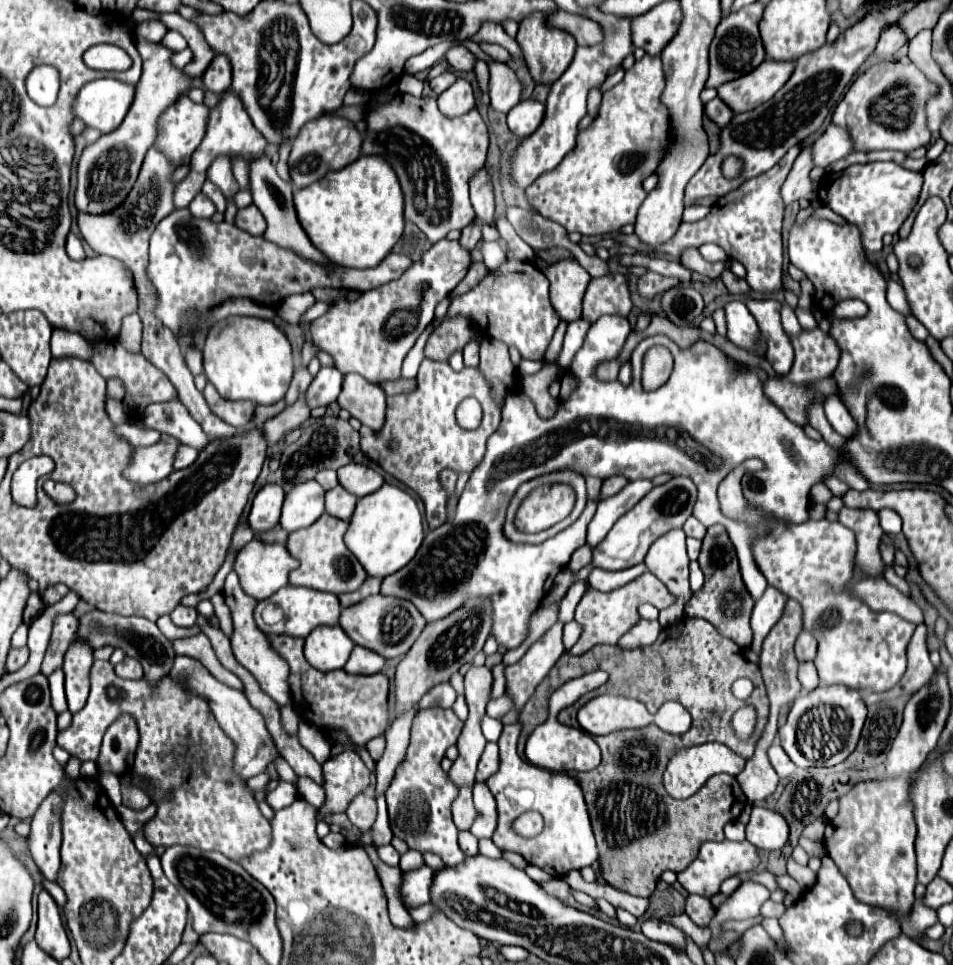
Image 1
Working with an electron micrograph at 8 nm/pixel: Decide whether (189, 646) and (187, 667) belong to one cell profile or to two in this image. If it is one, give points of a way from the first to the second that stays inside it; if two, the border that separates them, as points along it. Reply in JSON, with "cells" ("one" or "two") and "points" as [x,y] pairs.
{"cells":"two","points":[[177,656],[185,655],[200,660],[209,673],[221,681],[221,683],[225,683],[225,685],[245,693]]}

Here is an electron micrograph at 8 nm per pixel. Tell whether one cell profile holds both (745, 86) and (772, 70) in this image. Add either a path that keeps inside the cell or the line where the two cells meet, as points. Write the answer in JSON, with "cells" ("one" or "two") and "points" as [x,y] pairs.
{"cells":"one","points":[[762,84]]}

